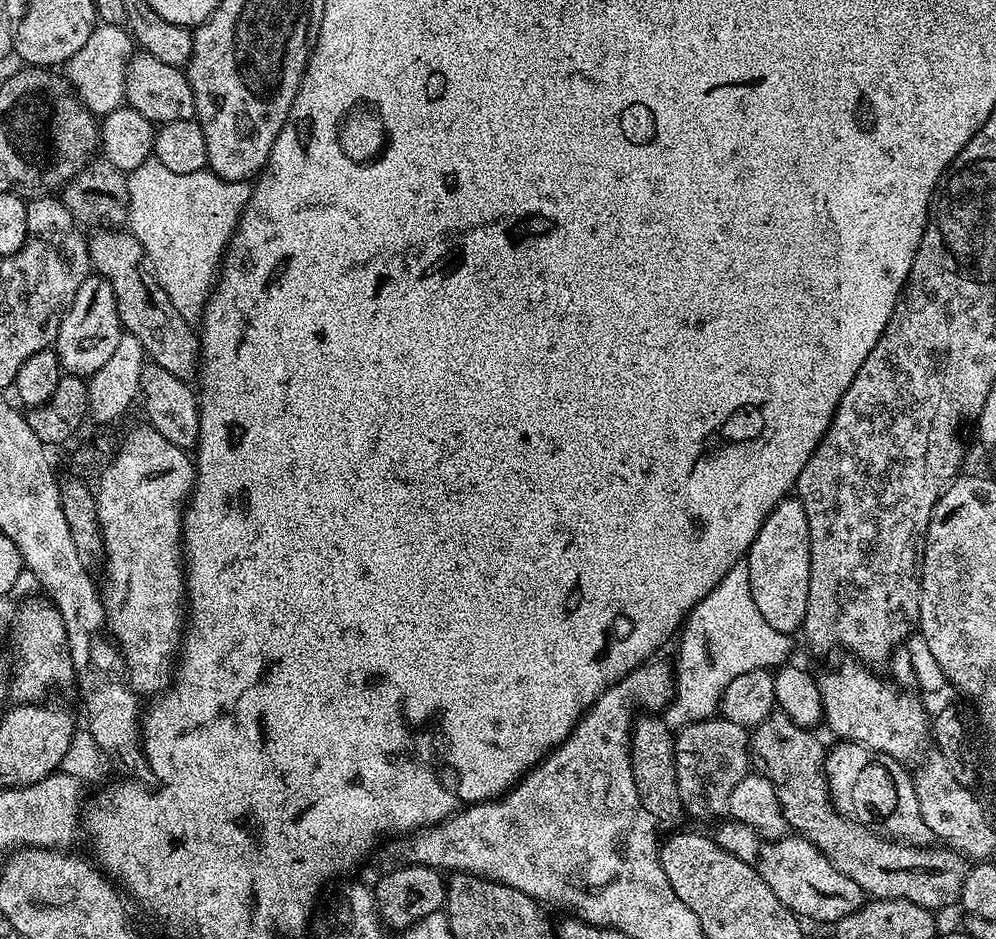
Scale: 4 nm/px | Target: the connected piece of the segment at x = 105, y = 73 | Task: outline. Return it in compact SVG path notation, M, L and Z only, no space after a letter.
M100 24L92 31L90 38L86 38L86 46L82 46L82 50L68 60L66 79L93 116L106 117L125 103L124 79L128 73L128 61L133 55L134 41L128 35L127 27Z

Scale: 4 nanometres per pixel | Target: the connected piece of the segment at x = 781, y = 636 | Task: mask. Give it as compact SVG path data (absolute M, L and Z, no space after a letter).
M741 562L729 570L726 578L722 578L722 582L718 582L718 586L710 590L710 594L706 594L704 600L700 600L692 607L692 611L688 613L682 625L682 635L679 640L680 668L678 664L676 694L672 698L672 703L662 713L666 726L673 730L685 728L687 724L693 724L699 720L713 719L717 715L726 686L730 686L730 682L734 682L738 674L763 668L779 669L792 652L793 637L787 632L774 630L770 622L762 618L758 605L754 603L754 594L750 594L750 574L747 563Z

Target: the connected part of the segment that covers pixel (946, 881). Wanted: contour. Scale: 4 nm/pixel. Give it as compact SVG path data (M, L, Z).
M781 710L773 711L750 732L751 755L755 763L756 760L760 763L759 771L774 786L789 829L815 844L842 874L854 878L869 897L905 900L929 910L955 905L970 867L969 861L959 851L944 846L913 846L885 838L840 815L828 795L828 780L824 775L826 748L820 745L816 734L796 725Z

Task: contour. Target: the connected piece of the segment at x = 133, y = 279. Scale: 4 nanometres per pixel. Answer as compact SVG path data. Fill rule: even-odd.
M104 230L88 240L88 256L95 275L106 278L114 290L120 327L127 335L142 342L147 359L170 370L178 379L192 382L197 379L200 359L200 337L189 320L178 314L170 294L159 292L155 283L144 281L140 263L145 263L144 248L128 230ZM124 231L124 232L120 232ZM116 232L116 233L112 233Z

